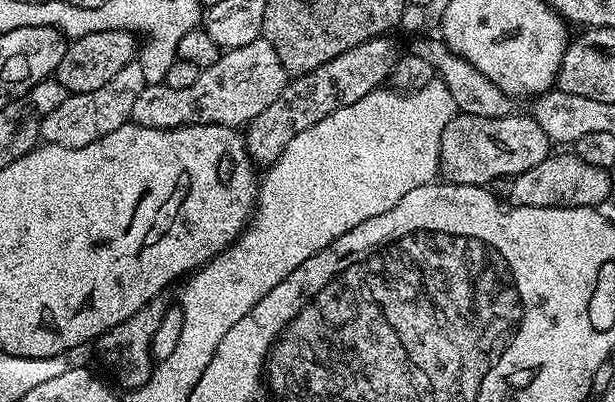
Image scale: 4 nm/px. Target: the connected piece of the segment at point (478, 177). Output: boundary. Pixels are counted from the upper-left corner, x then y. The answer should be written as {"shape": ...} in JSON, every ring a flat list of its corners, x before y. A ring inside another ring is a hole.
{"shape":[[457,114,444,127,440,137,440,172,452,184,493,185,493,180,513,178,531,170,551,155,548,134,537,125,530,114,506,117,476,117]]}

